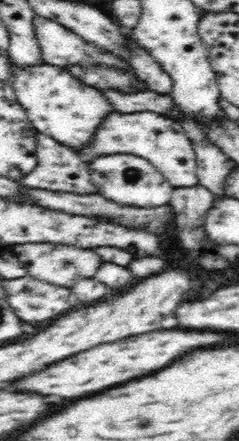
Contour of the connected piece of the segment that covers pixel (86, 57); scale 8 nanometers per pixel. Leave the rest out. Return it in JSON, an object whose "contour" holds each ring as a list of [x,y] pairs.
{"contour":[[[34,16],[33,24],[44,63],[61,68],[70,65],[108,65],[114,69],[124,69],[129,62],[85,42],[56,20]]]}

